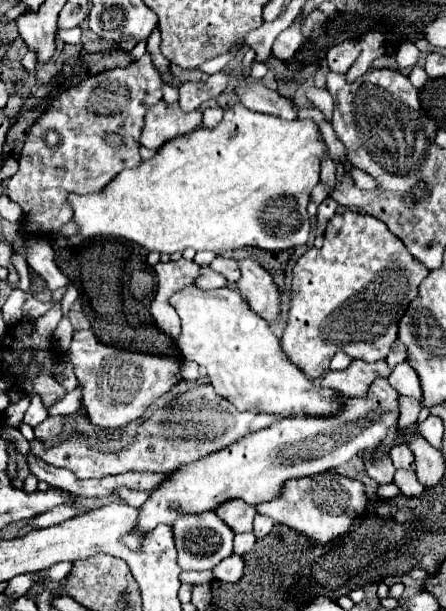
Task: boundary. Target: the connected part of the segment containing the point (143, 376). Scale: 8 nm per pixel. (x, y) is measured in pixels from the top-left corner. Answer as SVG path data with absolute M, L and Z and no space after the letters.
M91 329L73 333L69 359L79 383L83 385L83 405L91 421L103 429L115 429L133 419L139 419L145 407L152 405L181 379L181 359L173 355L141 353L105 345Z

